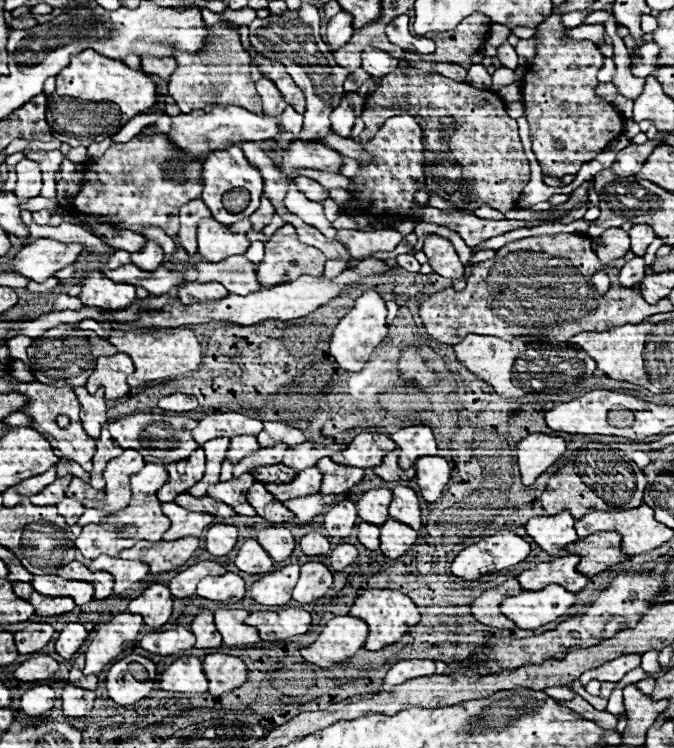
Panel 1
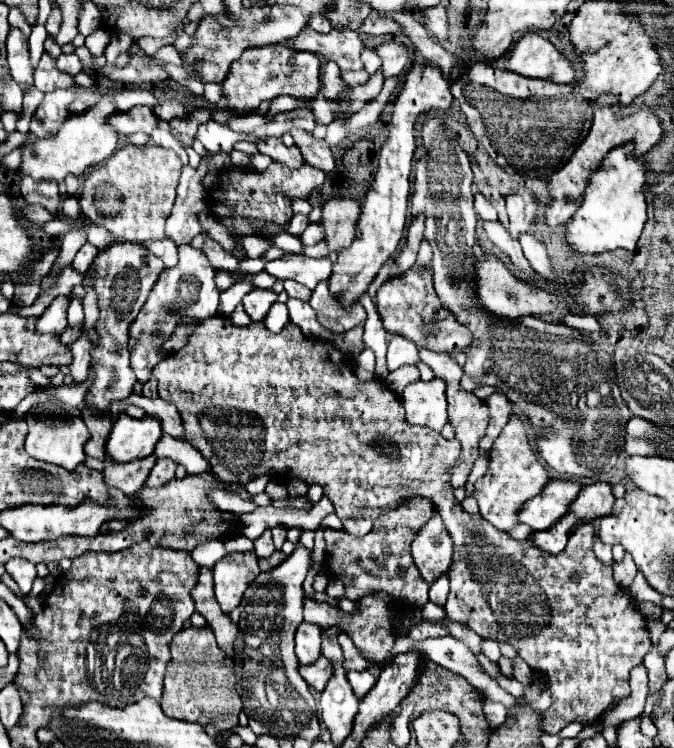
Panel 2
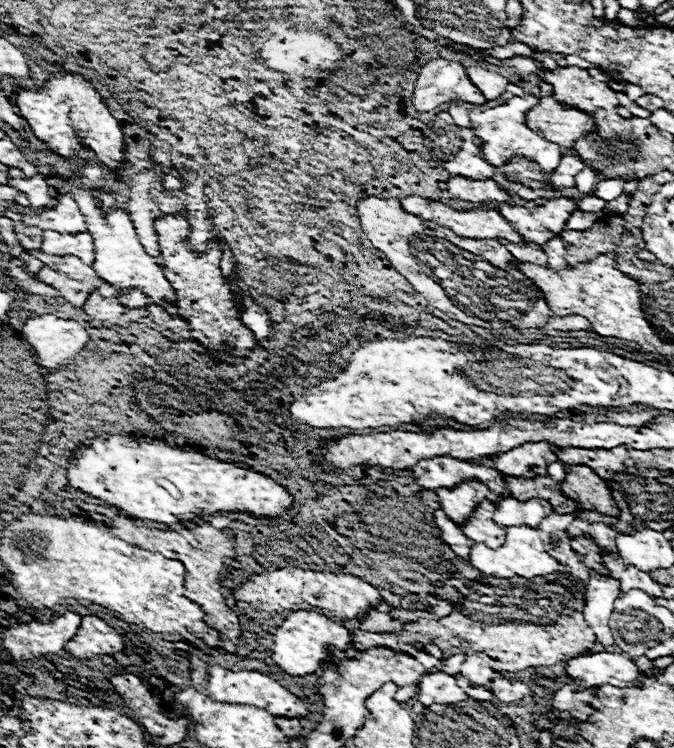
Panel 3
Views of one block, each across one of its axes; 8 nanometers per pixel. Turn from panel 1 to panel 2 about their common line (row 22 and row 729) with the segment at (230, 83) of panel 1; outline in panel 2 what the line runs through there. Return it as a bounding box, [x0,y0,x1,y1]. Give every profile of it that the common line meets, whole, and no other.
[160,628,242,732]

